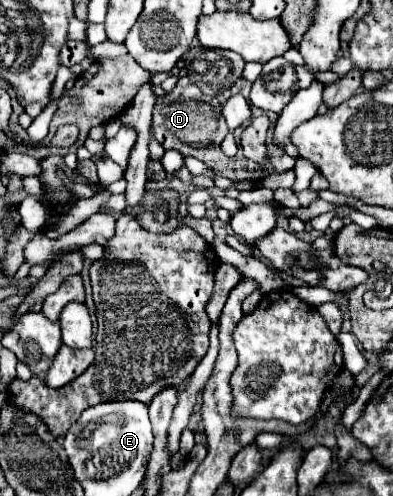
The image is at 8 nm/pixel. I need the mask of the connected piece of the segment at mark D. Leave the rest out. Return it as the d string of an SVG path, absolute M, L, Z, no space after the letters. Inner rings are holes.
M181 77L175 85L175 89L171 93L165 93L163 97L159 97L159 101L155 103L155 109L153 109L153 135L155 139L163 145L165 151L169 149L175 149L179 151L183 157L195 157L199 161L203 161L205 165L209 165L211 169L215 169L215 173L219 173L221 177L227 177L231 181L261 181L265 179L269 173L281 173L281 171L289 171L293 169L295 165L295 159L289 157L285 151L281 151L275 143L273 137L273 129L275 128L278 114L271 112L271 125L268 129L268 145L267 161L265 163L255 163L255 161L249 161L242 153L240 147L240 138L243 129L236 128L233 132L236 143L239 150L235 157L227 157L223 151L221 151L220 144L228 133L228 128L225 125L225 121L217 121L217 115L215 115L215 107L209 103L209 101L203 101L203 93L197 91L187 77Z

